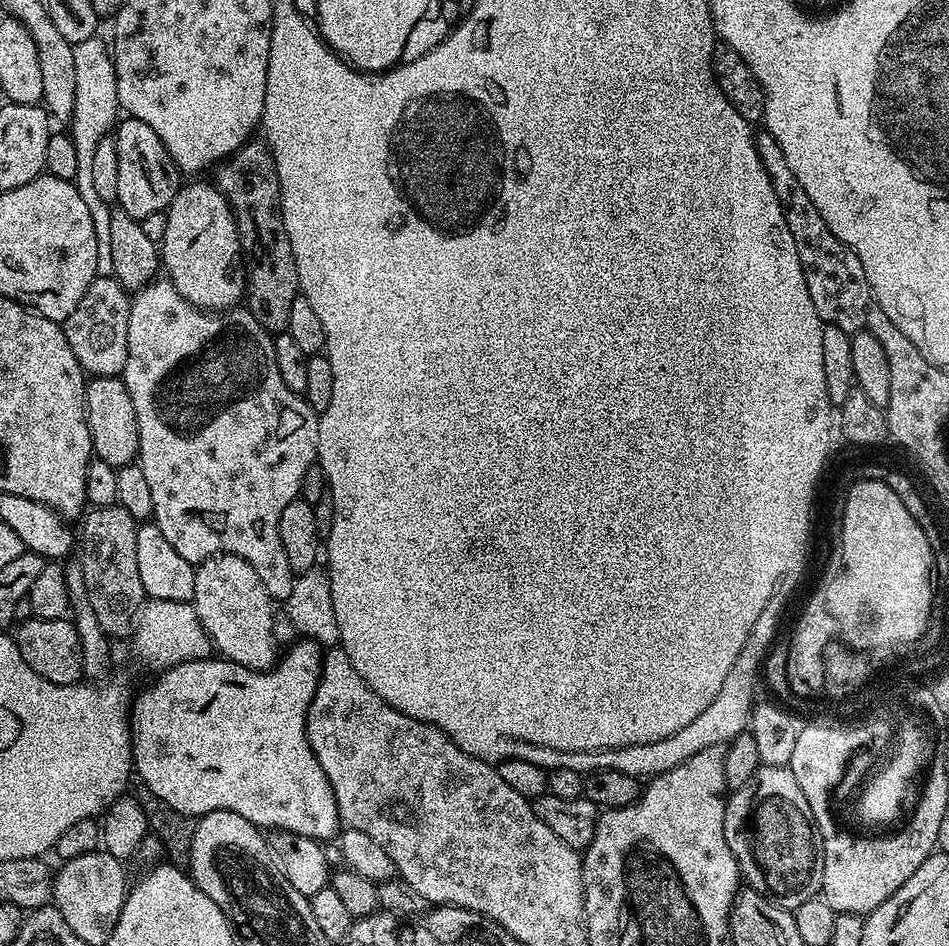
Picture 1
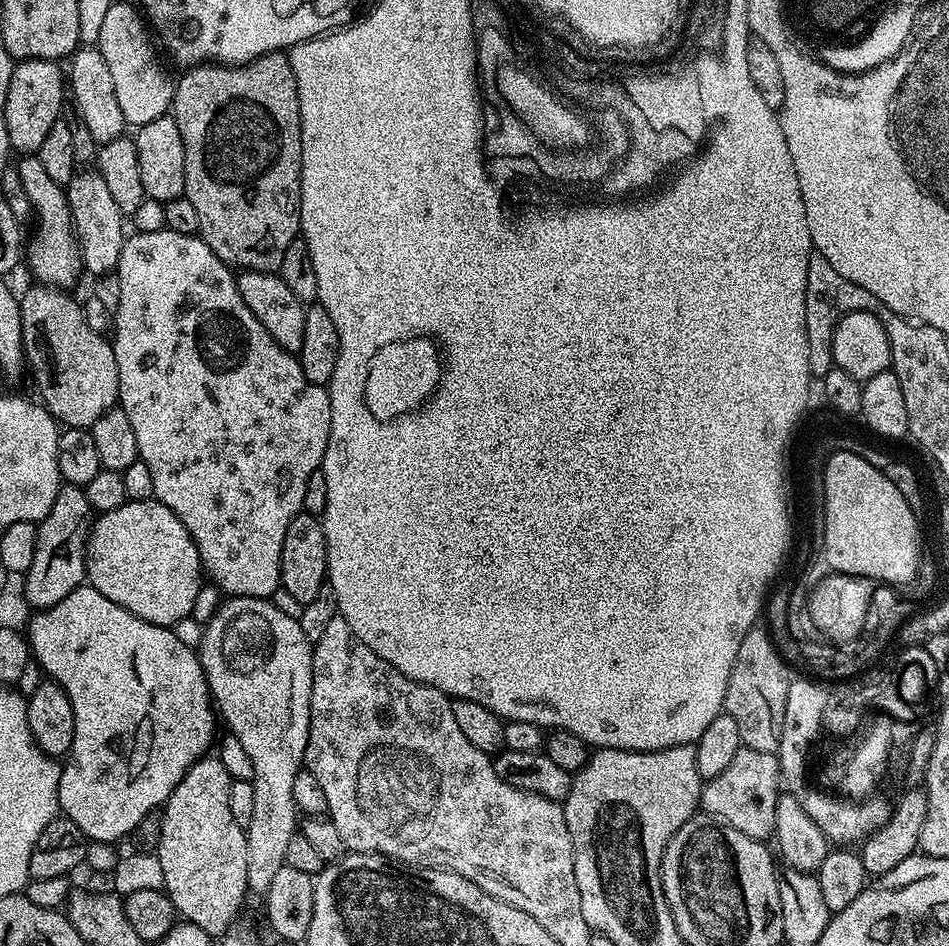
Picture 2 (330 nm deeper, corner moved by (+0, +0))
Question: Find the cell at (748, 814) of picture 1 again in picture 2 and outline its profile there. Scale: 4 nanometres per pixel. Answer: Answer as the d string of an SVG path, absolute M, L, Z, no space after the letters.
M740 747L738 754L734 754L730 766L718 774L718 778L707 781L700 789L700 808L703 815L713 816L722 824L734 826L734 830L742 830L755 840L767 841L774 833L774 814L778 810L778 798L782 794L782 777L780 774L780 757L774 752L750 750Z

